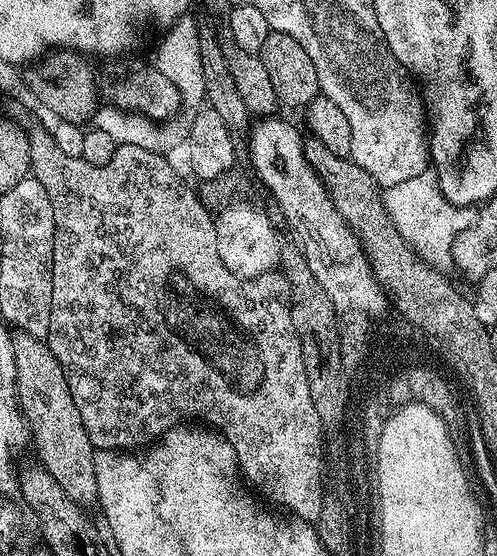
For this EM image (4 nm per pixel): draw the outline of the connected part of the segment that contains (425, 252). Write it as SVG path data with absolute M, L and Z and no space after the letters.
M429 170L418 174L418 178L406 178L398 186L383 189L382 199L396 227L396 232L413 248L425 264L443 269L452 264L452 242L457 233L469 223L470 216L461 205L452 204L446 197L438 182L435 171Z

